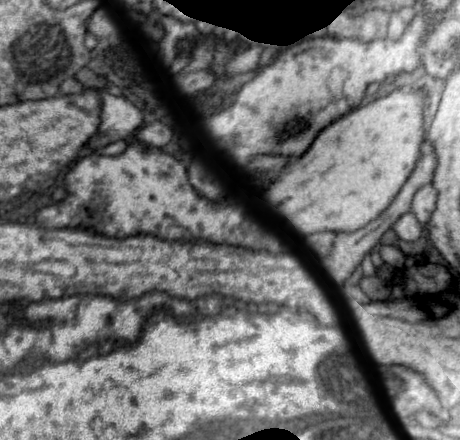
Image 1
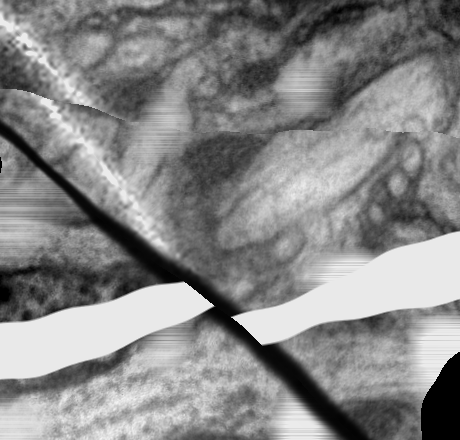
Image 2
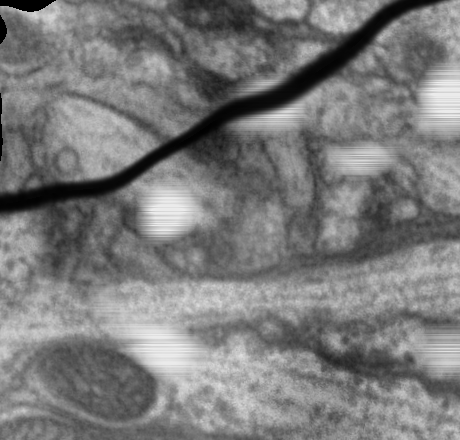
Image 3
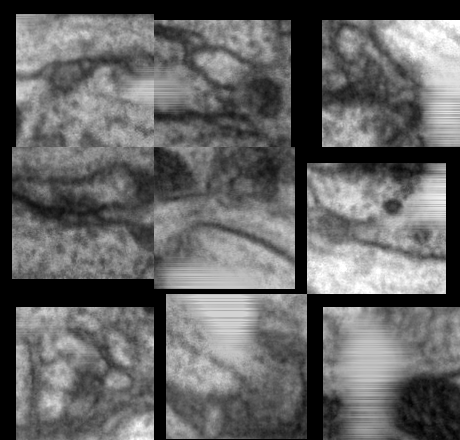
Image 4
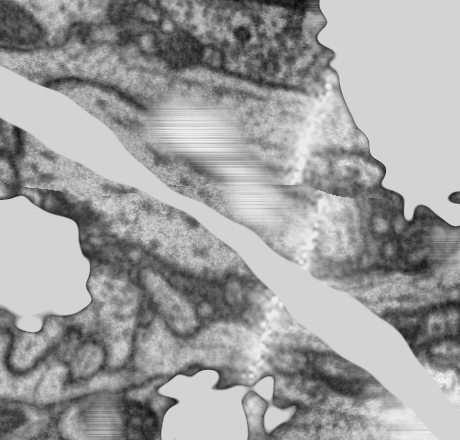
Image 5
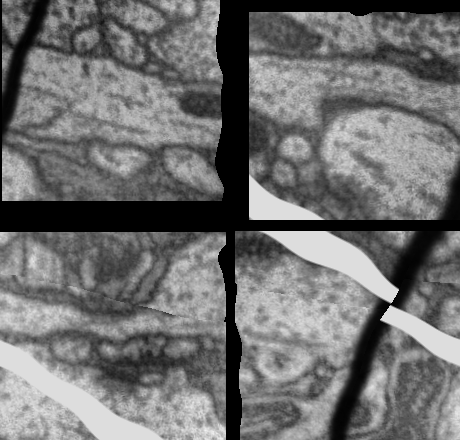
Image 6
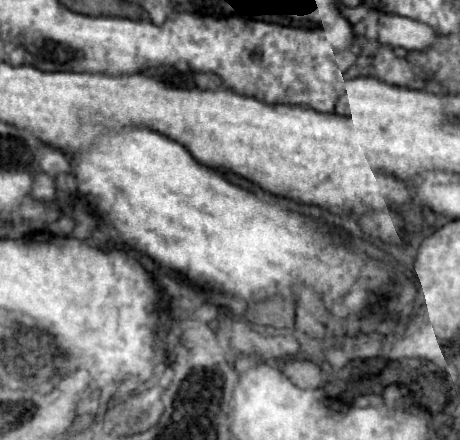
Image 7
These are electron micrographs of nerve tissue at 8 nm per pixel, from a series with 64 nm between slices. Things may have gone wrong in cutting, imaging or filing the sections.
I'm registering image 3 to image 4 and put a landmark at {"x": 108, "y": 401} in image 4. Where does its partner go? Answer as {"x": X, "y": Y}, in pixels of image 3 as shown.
{"x": 394, "y": 229}

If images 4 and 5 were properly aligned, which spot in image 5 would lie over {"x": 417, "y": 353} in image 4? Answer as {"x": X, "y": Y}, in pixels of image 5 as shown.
{"x": 99, "y": 362}

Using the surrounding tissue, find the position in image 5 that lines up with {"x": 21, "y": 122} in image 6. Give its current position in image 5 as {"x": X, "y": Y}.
{"x": 272, "y": 161}

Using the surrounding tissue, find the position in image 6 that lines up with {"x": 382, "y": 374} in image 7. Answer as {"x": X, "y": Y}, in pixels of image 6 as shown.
{"x": 165, "y": 352}

